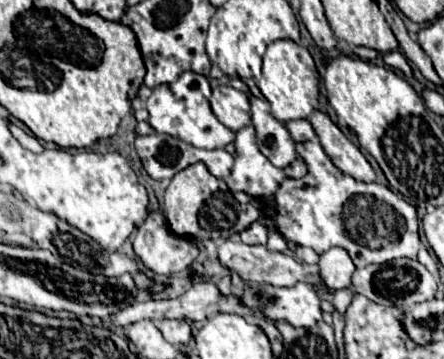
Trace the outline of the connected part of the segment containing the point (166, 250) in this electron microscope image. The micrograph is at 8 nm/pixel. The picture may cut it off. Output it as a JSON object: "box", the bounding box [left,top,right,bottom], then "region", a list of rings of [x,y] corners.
{"box":[133,210,199,276],"region":[[[159,210],[151,212],[147,216],[147,220],[143,222],[143,226],[139,226],[135,240],[133,240],[133,250],[149,270],[153,270],[155,274],[163,274],[163,276],[171,276],[175,272],[187,270],[195,262],[195,258],[199,256],[197,242],[193,238],[177,236],[175,232],[171,232],[165,216]]]}

